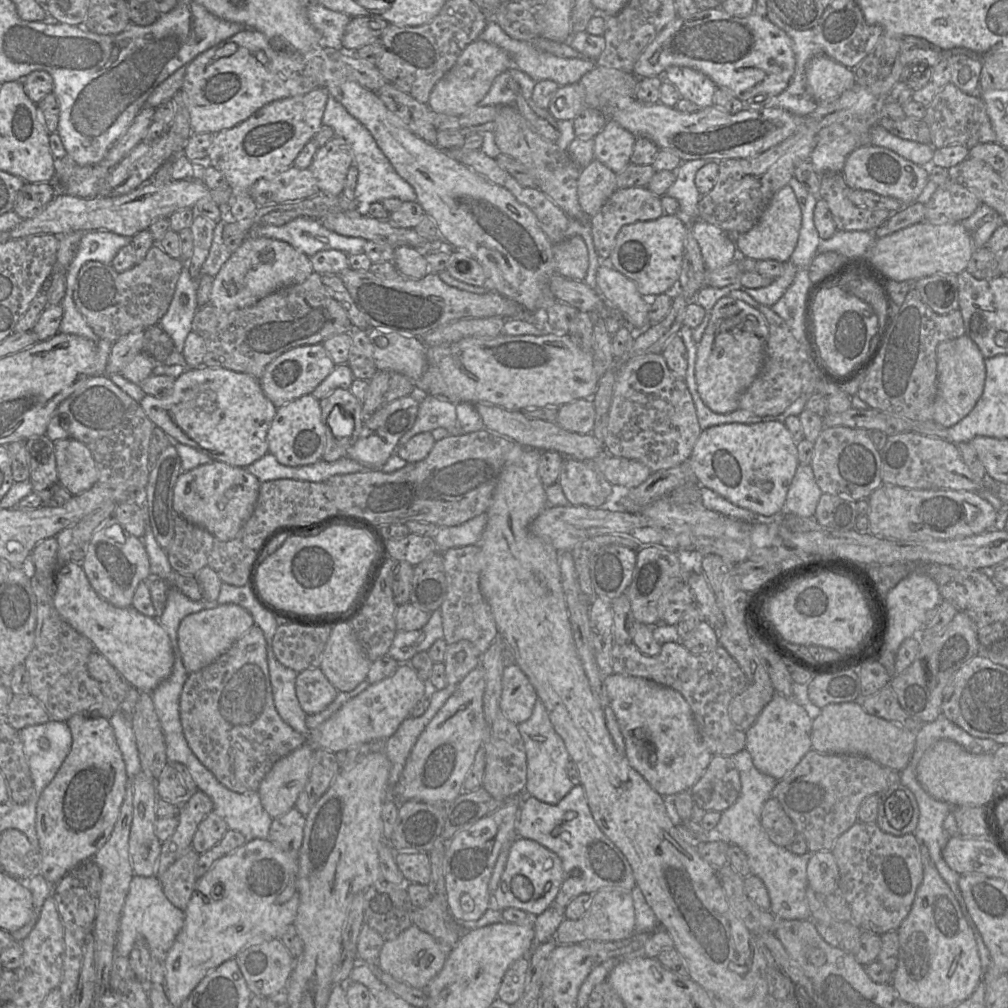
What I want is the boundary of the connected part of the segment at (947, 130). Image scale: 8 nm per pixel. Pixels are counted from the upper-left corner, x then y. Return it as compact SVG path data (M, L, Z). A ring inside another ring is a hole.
M949 82L938 93L926 108L923 118L931 135L931 146L942 148L950 145L962 145L968 149L977 144L997 141L985 103L978 94L966 94Z

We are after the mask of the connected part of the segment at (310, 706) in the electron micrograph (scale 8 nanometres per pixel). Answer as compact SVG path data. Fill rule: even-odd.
M319 667L297 673L295 688L300 706L307 715L324 710L338 694Z

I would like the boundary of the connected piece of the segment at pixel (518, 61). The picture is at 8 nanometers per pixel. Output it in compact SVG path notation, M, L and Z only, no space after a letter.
M489 20L478 40L484 40L504 50L511 58L513 67L529 75L534 81L551 80L559 86L578 83L588 72L593 70L596 62L574 58L561 58L536 49L529 41L518 41L510 38L494 21Z

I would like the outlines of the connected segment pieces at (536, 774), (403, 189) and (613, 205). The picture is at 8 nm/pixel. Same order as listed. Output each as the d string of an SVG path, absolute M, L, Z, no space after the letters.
M541 700L536 701L531 717L518 724L517 728L524 742L527 761L527 780L522 796L532 796L547 804L557 804L574 786L566 772L570 757L562 738L554 730Z
M329 95L327 100L322 123L330 126L336 136L344 138L352 149L354 165L356 165L358 169L358 179L355 190L358 205L365 207L373 202L382 202L384 199L393 197L400 199L402 202L417 201L414 188L396 172L369 130L331 95Z
M629 187L616 189L600 211L589 218L589 226L596 253L607 262L620 229L640 221L656 220L664 215L661 198L652 193L647 187Z

